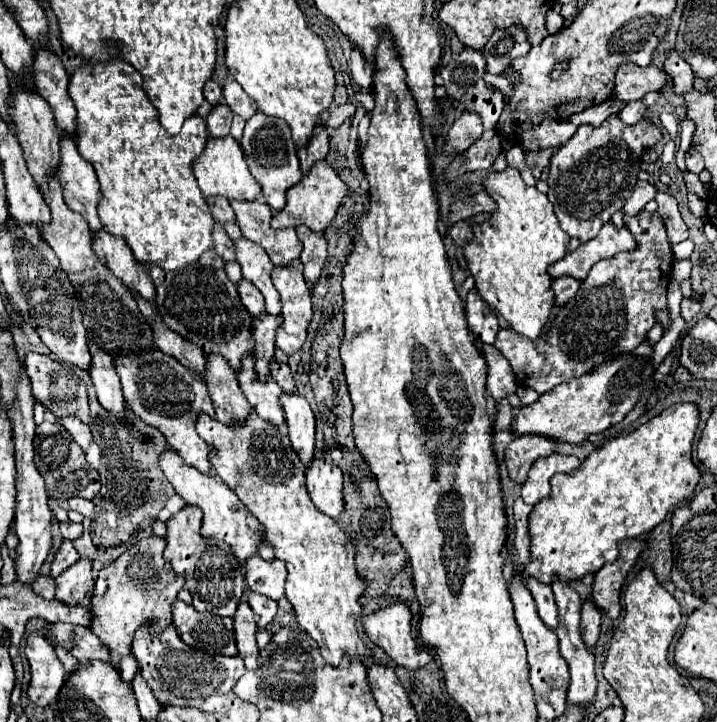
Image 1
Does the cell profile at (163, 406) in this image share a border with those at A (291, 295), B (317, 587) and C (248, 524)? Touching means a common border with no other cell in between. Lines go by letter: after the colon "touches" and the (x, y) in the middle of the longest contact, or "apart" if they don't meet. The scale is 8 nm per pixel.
A: apart
B: touches (203, 438)
C: touches (190, 465)

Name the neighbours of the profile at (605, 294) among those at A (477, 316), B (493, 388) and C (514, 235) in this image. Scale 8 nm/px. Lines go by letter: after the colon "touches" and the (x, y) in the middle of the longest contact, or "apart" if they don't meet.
A: touches (495, 335)
B: touches (509, 363)
C: touches (522, 334)

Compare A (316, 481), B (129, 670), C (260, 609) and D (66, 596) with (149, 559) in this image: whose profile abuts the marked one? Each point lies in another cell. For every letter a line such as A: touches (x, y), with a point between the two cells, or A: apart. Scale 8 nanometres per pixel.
A: apart
B: touches (120, 660)
C: apart
D: touches (93, 594)

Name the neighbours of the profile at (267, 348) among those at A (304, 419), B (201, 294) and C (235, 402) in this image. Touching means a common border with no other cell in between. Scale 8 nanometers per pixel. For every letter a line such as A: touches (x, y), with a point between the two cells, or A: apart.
A: apart
B: touches (253, 337)
C: apart

